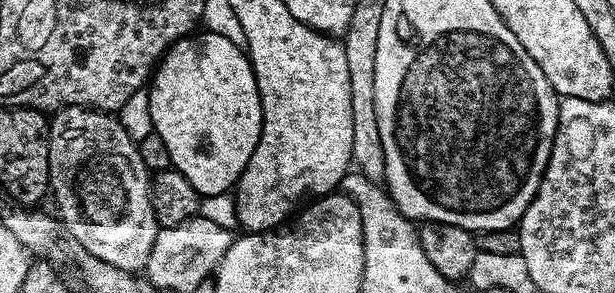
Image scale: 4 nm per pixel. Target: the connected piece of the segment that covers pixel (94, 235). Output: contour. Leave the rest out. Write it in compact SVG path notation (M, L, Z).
M67 105L63 109L56 110L47 125L47 140L49 143L49 188L51 197L57 200L58 210L56 209L56 212L59 214L61 224L68 229L69 234L75 239L79 239L79 243L83 243L83 247L87 247L87 251L91 251L91 255L101 257L103 263L112 263L115 267L123 267L123 271L132 274L144 270L147 259L151 255L151 247L157 238L159 226L157 217L153 214L151 173L146 169L143 159L139 155L137 142L128 137L127 131L124 130L113 113L102 113L100 109L86 109L83 105Z

